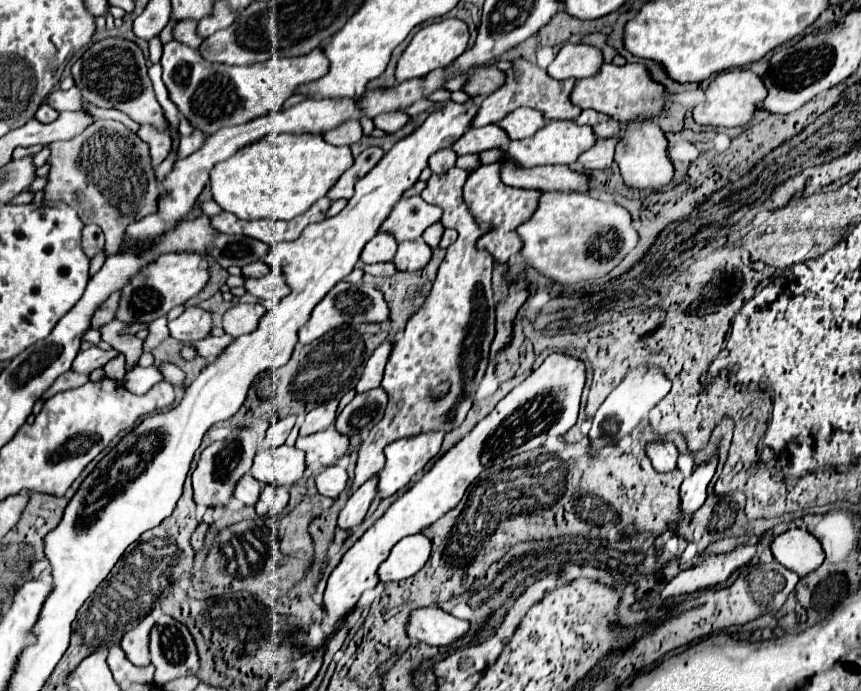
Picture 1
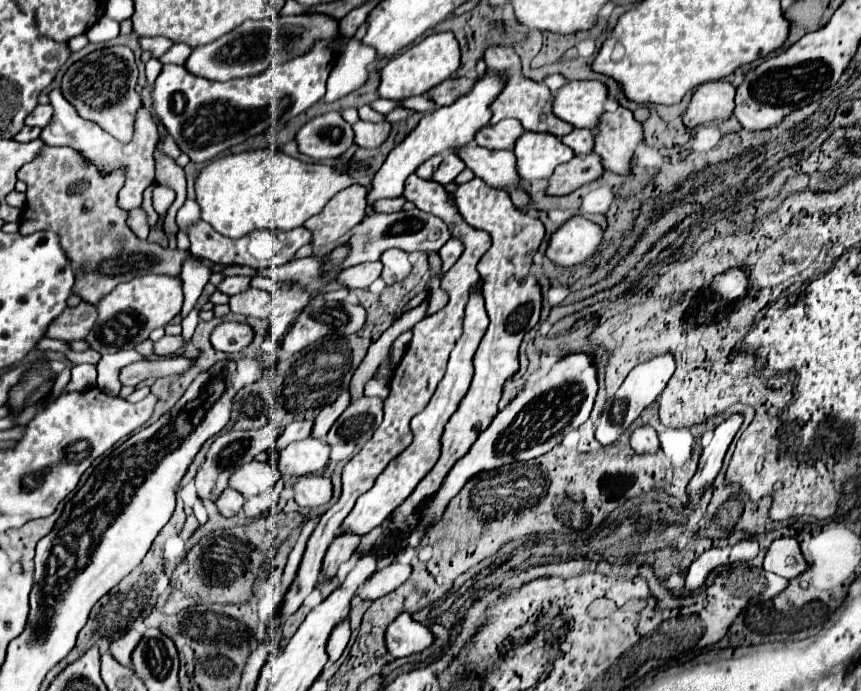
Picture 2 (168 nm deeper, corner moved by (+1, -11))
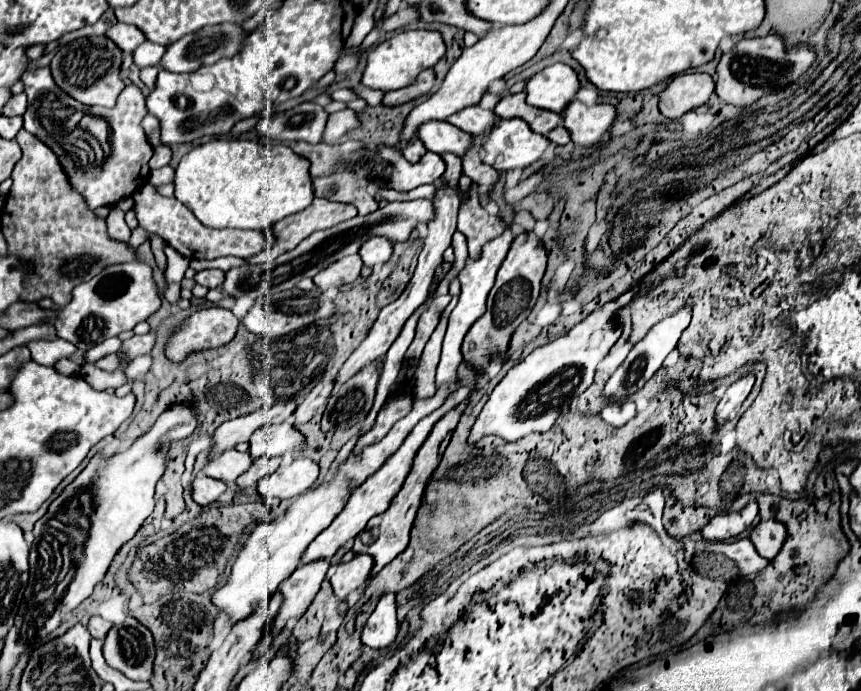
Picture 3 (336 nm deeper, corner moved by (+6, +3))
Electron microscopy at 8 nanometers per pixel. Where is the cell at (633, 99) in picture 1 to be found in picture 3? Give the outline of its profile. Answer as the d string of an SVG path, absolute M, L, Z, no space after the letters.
M553 64L527 82L527 104L551 112L563 112L569 100L575 100L581 88L579 74L567 64Z

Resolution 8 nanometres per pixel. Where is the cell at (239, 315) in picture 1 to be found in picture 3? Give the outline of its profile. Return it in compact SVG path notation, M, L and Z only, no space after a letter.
M205 308L185 320L179 332L173 332L167 344L167 358L183 360L187 352L217 348L233 340L237 334L239 318L225 308Z

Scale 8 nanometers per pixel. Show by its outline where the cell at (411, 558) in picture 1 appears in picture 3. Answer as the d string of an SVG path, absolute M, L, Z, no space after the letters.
M357 554L347 564L339 564L331 576L337 600L343 602L347 594L353 592L357 586L365 586L371 578L371 570L373 570L373 558L365 554Z

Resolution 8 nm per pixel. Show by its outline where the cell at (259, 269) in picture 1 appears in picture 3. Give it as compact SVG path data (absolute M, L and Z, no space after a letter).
M201 270L195 274L195 282L203 284L207 288L217 288L221 286L225 280L225 272L223 270Z

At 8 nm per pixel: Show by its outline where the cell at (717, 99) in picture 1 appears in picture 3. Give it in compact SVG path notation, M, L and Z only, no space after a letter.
M679 74L661 92L659 110L667 118L681 118L685 112L703 106L715 92L715 78L709 74Z

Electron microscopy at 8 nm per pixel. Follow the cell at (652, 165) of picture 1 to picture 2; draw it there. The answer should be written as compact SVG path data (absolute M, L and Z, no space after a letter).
M618 106L614 114L604 112L598 118L594 152L602 158L602 166L606 170L612 170L616 174L628 174L630 160L642 138L642 124L634 120L630 110Z

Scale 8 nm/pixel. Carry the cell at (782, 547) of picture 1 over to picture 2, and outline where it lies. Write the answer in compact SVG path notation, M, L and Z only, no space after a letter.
M778 538L766 552L764 570L774 572L786 580L796 578L806 570L806 560L800 552L800 544L794 538Z

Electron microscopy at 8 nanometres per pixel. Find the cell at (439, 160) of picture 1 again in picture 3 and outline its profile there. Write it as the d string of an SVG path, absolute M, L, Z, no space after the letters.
M415 138L405 150L403 150L403 156L405 156L405 160L407 162L419 162L421 160L421 156L427 152L427 148L421 144L421 140L419 138Z

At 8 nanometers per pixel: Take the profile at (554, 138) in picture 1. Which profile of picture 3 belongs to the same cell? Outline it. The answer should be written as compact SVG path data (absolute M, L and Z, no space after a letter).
M501 120L485 138L481 160L499 172L527 168L549 148L549 138L533 132L525 120Z

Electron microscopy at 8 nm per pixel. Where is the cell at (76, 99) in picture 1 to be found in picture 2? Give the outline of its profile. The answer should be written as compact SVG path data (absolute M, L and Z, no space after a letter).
M48 104L46 106L36 106L26 116L26 126L38 126L38 128L42 128L42 126L46 126L46 122L50 122L50 114L52 114L52 110L50 110Z

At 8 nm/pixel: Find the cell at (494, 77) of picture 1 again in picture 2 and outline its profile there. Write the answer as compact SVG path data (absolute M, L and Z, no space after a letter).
M448 78L448 80L440 82L438 86L434 86L432 90L428 90L426 96L430 100L434 100L436 106L448 106L456 98L466 94L466 90L470 90L472 84L474 84L474 80L468 80L468 78Z

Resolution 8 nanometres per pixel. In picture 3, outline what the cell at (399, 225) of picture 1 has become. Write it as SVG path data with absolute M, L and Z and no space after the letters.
M411 200L411 202L387 202L385 206L377 208L375 212L367 214L367 216L355 216L351 220L345 220L329 230L319 230L313 232L311 236L307 236L295 250L281 254L281 258L273 260L273 262L265 262L265 264L247 264L241 268L231 268L225 274L225 282L223 282L223 290L233 296L249 296L249 298L259 298L267 292L281 292L287 288L293 288L295 284L299 284L303 278L313 278L317 272L321 272L323 268L327 268L329 264L349 256L349 254L357 254L361 244L365 244L365 240L373 238L373 236L385 236L391 242L405 242L409 240L411 232L421 226L421 224L429 224L429 220L433 220L433 202L431 200Z

